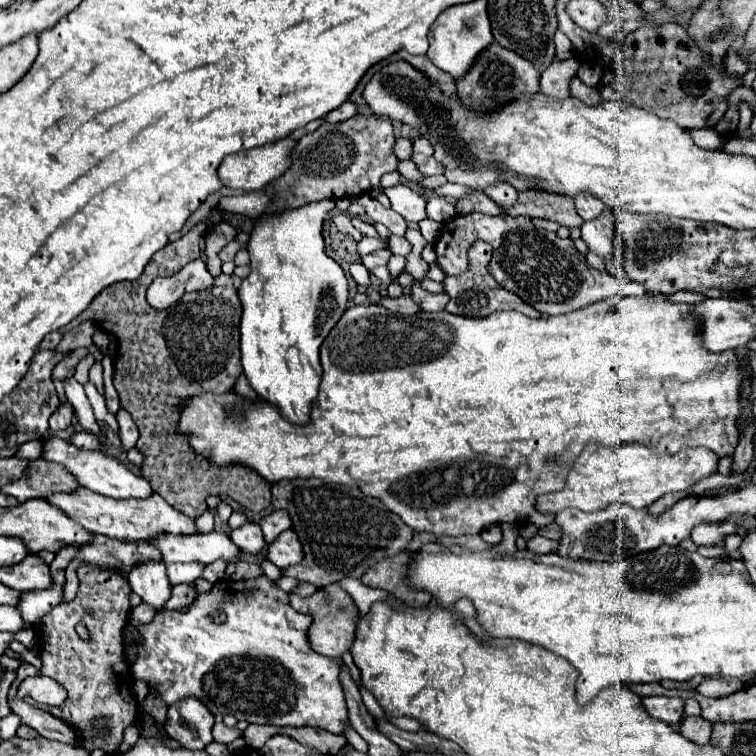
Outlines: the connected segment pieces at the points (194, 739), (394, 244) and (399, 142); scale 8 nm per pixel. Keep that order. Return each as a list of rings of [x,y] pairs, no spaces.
[[[183,698],[167,708],[165,732],[183,748],[203,750],[207,744],[211,744],[213,724],[213,714],[209,714],[207,706],[197,698]]]
[[[389,236],[389,246],[391,246],[391,252],[393,254],[401,254],[401,256],[407,256],[411,252],[411,244],[407,242],[405,236]]]
[[[397,138],[395,146],[393,146],[393,154],[401,160],[409,160],[411,158],[411,142],[407,138]]]

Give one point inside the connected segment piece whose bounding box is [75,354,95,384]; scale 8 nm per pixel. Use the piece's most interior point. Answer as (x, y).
(82, 373)

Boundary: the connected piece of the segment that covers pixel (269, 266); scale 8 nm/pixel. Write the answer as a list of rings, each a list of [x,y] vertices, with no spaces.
[[[324,199],[283,214],[263,216],[247,244],[251,254],[251,274],[239,288],[243,304],[243,374],[257,396],[271,402],[281,418],[295,426],[309,424],[311,404],[317,398],[323,374],[319,364],[319,346],[333,328],[333,322],[339,320],[335,314],[329,314],[329,322],[321,322],[321,326],[317,326],[317,310],[323,310],[325,298],[337,302],[337,310],[345,312],[349,308],[347,278],[341,266],[325,254],[321,236],[323,220],[335,203],[334,199]]]

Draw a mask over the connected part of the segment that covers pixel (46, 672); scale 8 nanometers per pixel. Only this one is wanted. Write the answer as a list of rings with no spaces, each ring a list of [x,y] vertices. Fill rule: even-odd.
[[[81,566],[77,570],[79,590],[77,596],[67,602],[55,606],[33,630],[37,630],[43,638],[39,642],[39,658],[41,670],[39,674],[29,676],[49,676],[59,682],[67,690],[67,698],[61,706],[41,706],[49,710],[55,718],[65,720],[73,730],[89,730],[89,724],[97,716],[109,718],[111,736],[103,738],[101,748],[105,754],[115,754],[117,746],[123,742],[123,732],[129,724],[135,724],[139,718],[139,704],[131,694],[131,670],[129,662],[125,662],[125,654],[121,654],[121,630],[125,630],[129,620],[129,582],[115,574],[113,570],[97,570],[95,566]],[[83,622],[89,640],[83,640],[75,626]],[[123,670],[123,672],[121,672]]]

